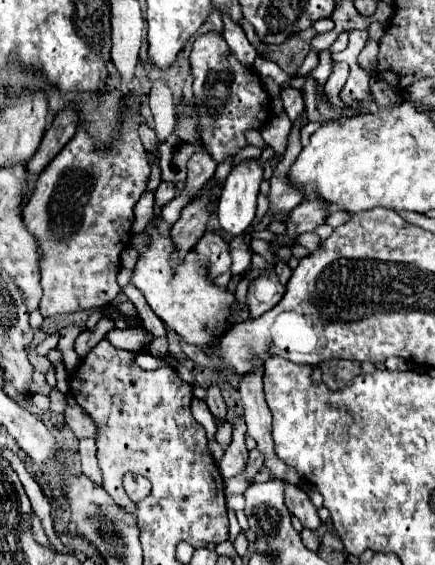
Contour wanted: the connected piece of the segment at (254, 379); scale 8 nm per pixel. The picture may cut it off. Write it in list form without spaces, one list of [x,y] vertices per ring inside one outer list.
[[[262,366],[248,372],[240,384],[240,400],[244,406],[244,420],[246,432],[256,440],[257,448],[264,456],[264,466],[270,468],[270,474],[277,478],[287,480],[292,485],[300,483],[301,476],[296,468],[284,464],[275,453],[272,436],[272,416],[266,406],[264,388],[262,388]]]

